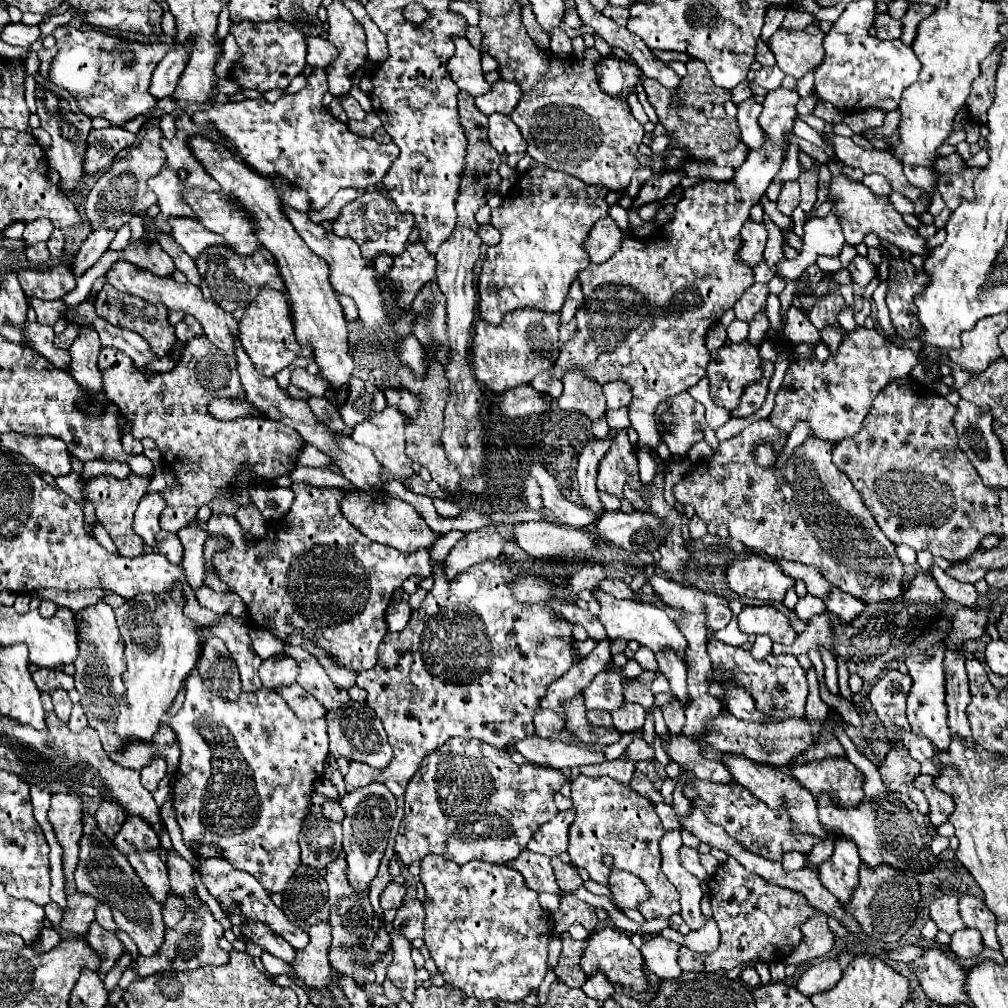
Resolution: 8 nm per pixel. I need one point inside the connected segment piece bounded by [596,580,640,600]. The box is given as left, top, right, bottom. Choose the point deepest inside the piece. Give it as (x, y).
(617, 587)

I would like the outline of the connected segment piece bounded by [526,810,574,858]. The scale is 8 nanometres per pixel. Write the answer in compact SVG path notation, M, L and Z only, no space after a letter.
M574 810L560 812L554 820L546 822L546 826L540 826L534 832L534 838L528 842L526 848L532 852L540 852L548 858L554 858L554 856L566 852L568 828L572 824L572 818L574 818Z

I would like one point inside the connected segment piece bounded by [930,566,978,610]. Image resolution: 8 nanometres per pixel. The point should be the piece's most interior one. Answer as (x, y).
(965, 594)

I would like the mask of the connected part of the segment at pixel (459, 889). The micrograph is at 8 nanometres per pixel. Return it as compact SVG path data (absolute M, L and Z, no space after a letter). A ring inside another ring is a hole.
M428 854L422 858L420 882L424 884L426 894L432 898L432 902L424 904L424 944L446 984L452 984L466 996L474 996L478 1000L504 1002L520 1002L542 984L548 972L546 952L550 942L550 926L544 922L546 912L538 904L538 894L524 884L522 874L510 866L486 864L478 860L460 866L436 854Z

